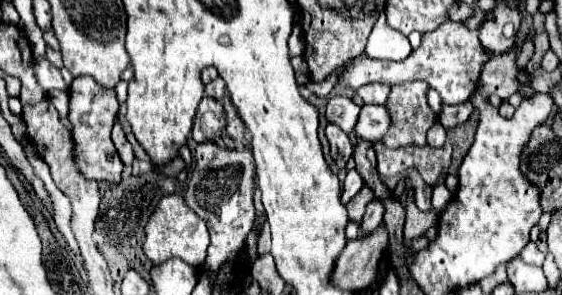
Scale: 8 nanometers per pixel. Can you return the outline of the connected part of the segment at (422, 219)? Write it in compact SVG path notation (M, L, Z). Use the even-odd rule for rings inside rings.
M414 190L408 191L408 198L405 206L406 219L403 227L403 243L411 243L415 237L423 235L429 227L435 225L435 213L423 213L419 211L414 203Z

